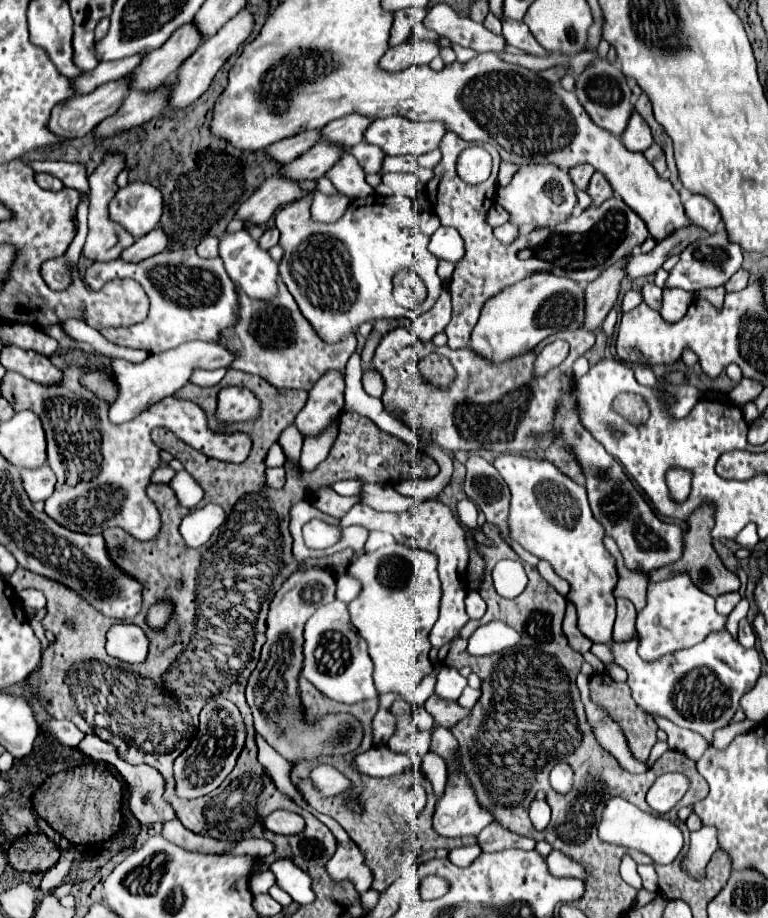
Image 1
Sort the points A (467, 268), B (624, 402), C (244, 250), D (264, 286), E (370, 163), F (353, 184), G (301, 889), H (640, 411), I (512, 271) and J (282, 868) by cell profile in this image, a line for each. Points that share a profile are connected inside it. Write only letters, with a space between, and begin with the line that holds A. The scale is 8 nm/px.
A I
B H
C D
E
F
G J

